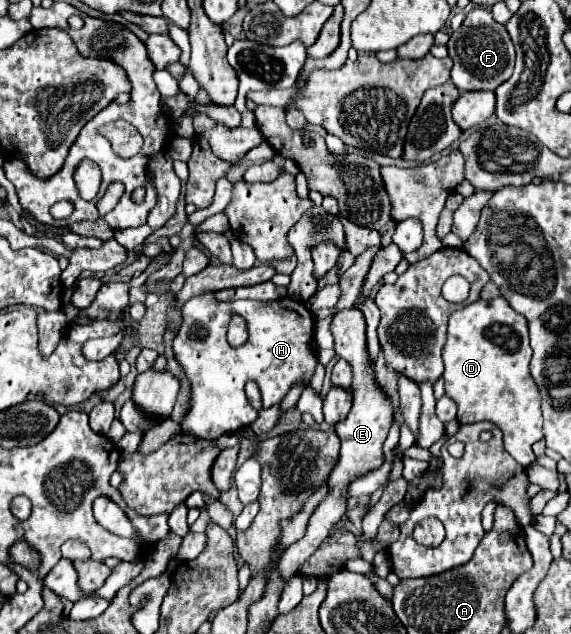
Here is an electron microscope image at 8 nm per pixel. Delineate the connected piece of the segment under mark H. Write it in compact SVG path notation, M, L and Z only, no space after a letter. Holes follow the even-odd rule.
M206 291L202 295L190 297L184 307L184 323L178 335L172 341L174 357L184 369L184 375L190 381L190 401L188 401L188 413L184 421L180 423L184 433L190 433L194 437L206 437L206 439L216 439L224 433L238 433L246 429L256 417L256 409L248 403L244 385L246 381L256 381L262 393L262 409L268 409L272 405L278 405L284 395L294 387L294 385L310 385L310 379L314 375L318 357L314 351L314 315L310 307L304 301L284 297L276 301L234 301L234 303L224 303L214 297L214 291ZM232 313L242 315L248 321L248 341L242 347L230 347L226 341L226 331Z

